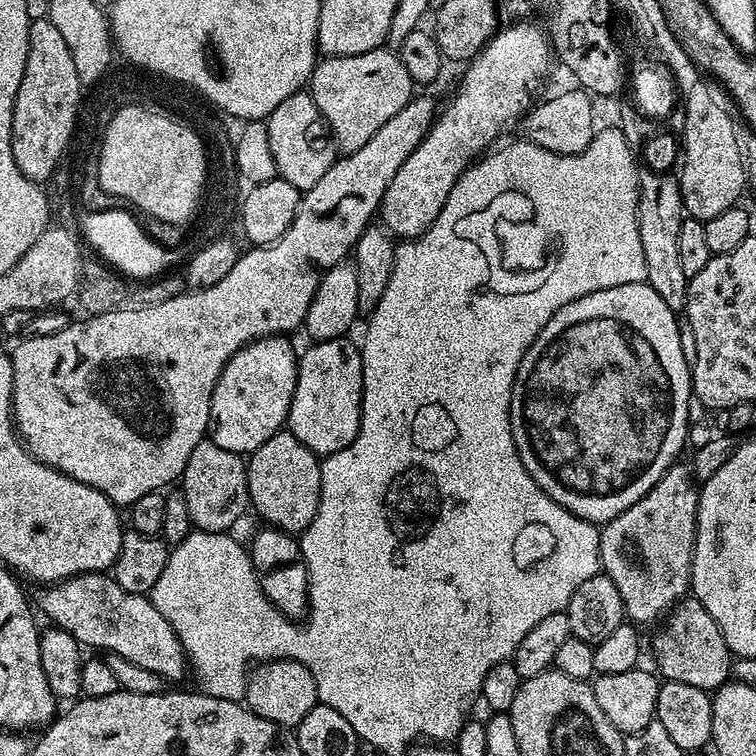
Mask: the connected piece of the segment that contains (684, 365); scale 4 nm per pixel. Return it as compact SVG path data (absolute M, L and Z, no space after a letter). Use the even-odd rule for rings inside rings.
M647 283L643 284L627 284L626 286L610 286L610 290L598 290L586 294L582 298L578 298L574 302L570 302L566 306L562 306L550 318L550 322L546 322L546 326L542 326L542 330L534 338L534 342L524 352L516 377L514 378L514 386L510 394L510 430L514 434L514 446L518 450L518 458L522 462L522 466L530 474L530 478L534 478L534 482L538 482L538 486L546 494L550 494L550 498L554 498L554 502L558 502L558 506L562 506L566 510L573 512L578 518L589 520L594 525L603 526L609 520L613 520L618 514L622 514L630 506L634 506L634 502L638 502L638 498L642 498L650 489L658 482L658 478L662 478L662 474L666 474L666 470L671 464L677 463L680 451L684 448L684 439L688 436L688 399L693 399L692 391L692 373L690 371L690 360L686 355L684 357L684 348L686 352L686 344L680 341L680 328L682 332L682 324L678 321L677 313L672 312L670 306L666 306L666 302L662 300L661 295L652 289Z

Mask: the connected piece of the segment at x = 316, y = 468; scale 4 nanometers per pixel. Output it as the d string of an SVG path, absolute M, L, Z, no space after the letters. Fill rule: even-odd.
M287 430L275 432L258 450L251 453L246 460L248 466L248 499L251 511L261 516L265 525L280 528L283 532L299 534L314 522L314 514L318 514L320 501L320 460L294 434Z

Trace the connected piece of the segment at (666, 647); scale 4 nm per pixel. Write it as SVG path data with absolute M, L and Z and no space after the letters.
M696 599L681 600L665 615L656 630L656 637L652 640L652 652L656 655L655 671L665 681L684 682L709 694L729 683L734 657L726 646L726 638L722 638L722 630L718 630L718 622L706 614Z

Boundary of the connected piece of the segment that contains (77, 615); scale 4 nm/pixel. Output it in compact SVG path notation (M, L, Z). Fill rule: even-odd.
M87 572L81 576L71 576L69 580L61 580L59 584L49 584L41 592L44 593L40 596L40 608L52 619L49 621L55 627L69 632L85 649L101 648L104 654L126 658L126 662L134 662L134 666L142 666L142 670L150 670L166 682L180 680L184 671L189 671L188 657L184 655L184 647L174 626L162 618L147 595L128 593L111 575Z

